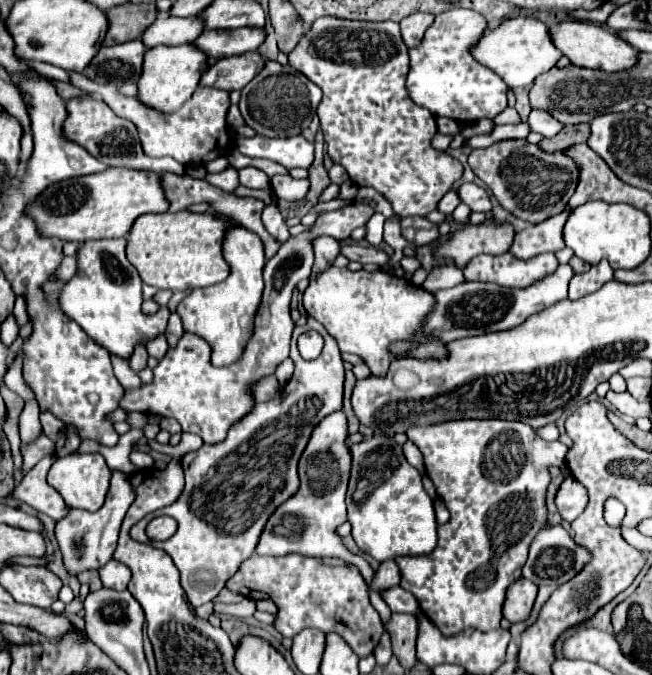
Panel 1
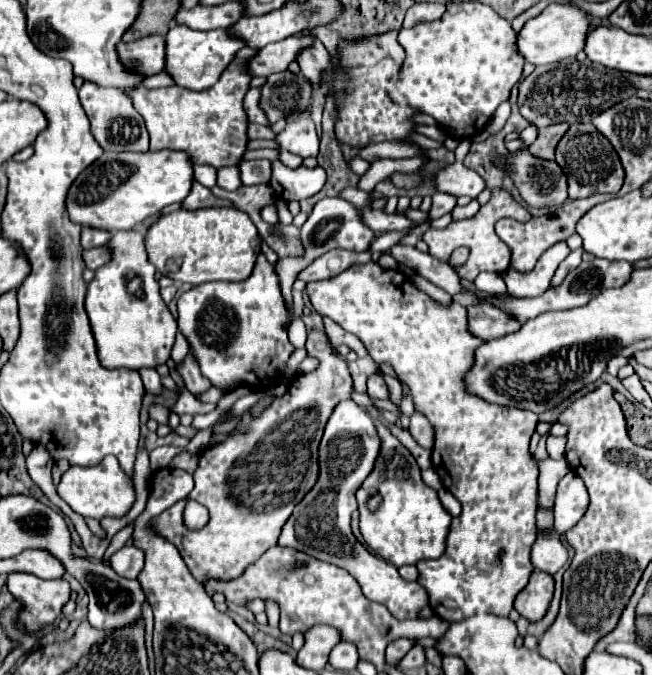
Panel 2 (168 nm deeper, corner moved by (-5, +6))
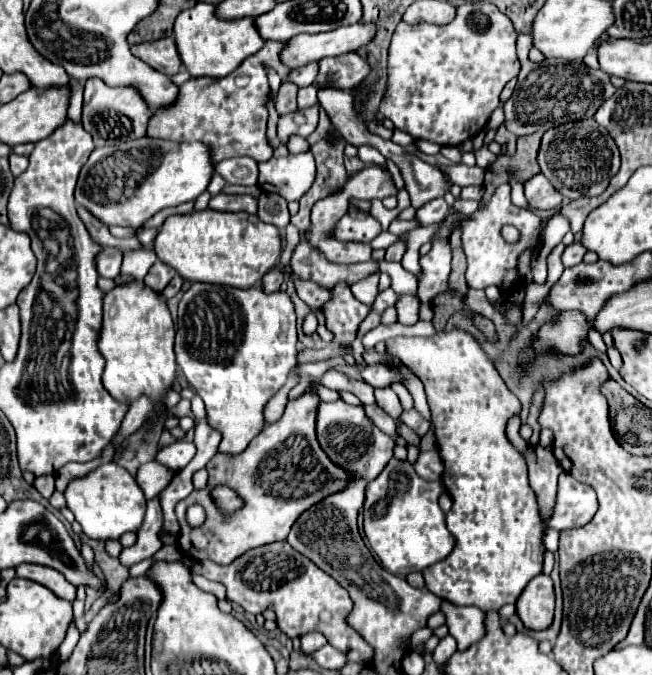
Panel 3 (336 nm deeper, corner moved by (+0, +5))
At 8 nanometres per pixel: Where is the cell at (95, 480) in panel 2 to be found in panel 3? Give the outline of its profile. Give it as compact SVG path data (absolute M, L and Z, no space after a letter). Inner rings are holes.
M107 462L83 478L73 478L67 484L63 496L67 500L67 508L75 514L75 520L81 524L83 532L95 540L117 540L123 532L137 532L143 522L145 496L135 478L115 462Z

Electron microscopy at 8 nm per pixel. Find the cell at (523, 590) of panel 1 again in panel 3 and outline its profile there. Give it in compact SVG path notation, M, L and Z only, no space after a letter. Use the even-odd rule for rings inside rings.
M547 574L535 576L517 600L517 616L529 630L545 630L553 622L555 594Z

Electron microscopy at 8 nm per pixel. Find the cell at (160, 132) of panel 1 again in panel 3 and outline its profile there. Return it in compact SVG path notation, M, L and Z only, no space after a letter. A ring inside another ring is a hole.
M265 42L257 54L243 60L227 78L219 78L219 82L211 82L211 78L187 80L181 84L173 104L153 112L147 124L147 136L171 142L203 142L211 152L213 164L233 156L251 156L257 162L267 162L273 156L273 148L265 136L267 110L263 104L269 92L269 82L263 64L275 68L285 80L289 70L279 62L281 48L283 44L279 42Z

